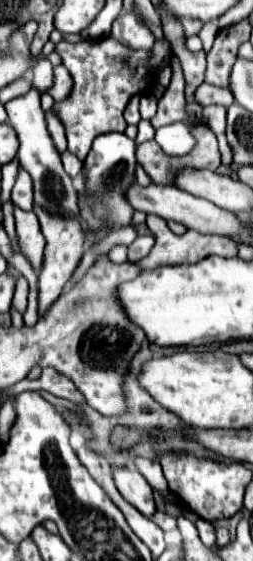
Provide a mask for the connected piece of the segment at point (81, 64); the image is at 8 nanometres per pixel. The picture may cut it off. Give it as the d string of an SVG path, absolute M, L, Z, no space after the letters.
M112 37L98 41L80 39L74 43L62 41L56 45L56 51L60 53L64 67L70 71L74 79L74 89L68 99L54 103L54 111L60 115L66 127L68 151L74 153L80 161L84 161L92 141L98 135L126 129L126 121L122 117L126 103L130 101L132 95L144 93L154 79L154 69L152 65L146 63L150 53L130 51Z

